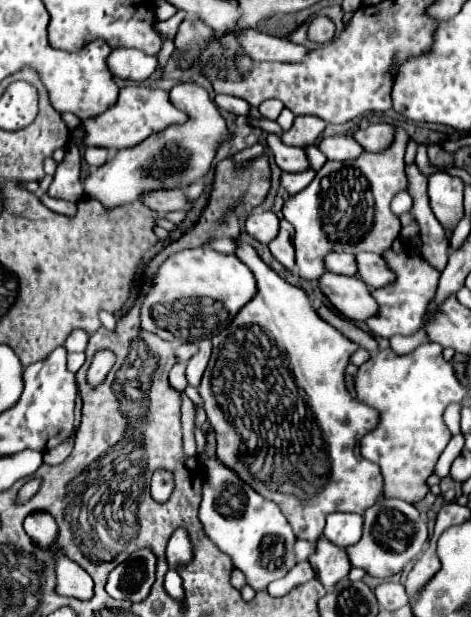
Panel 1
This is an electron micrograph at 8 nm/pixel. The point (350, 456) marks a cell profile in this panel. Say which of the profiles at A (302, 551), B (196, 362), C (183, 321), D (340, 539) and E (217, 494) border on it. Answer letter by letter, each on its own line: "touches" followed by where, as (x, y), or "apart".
A: touches (305, 540)
B: touches (209, 359)
C: touches (248, 300)
D: touches (336, 512)
E: touches (251, 485)

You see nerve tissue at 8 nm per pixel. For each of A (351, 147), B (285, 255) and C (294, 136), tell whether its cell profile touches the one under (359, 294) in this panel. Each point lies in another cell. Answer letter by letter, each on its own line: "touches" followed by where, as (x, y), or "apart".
A: apart
B: apart
C: apart

